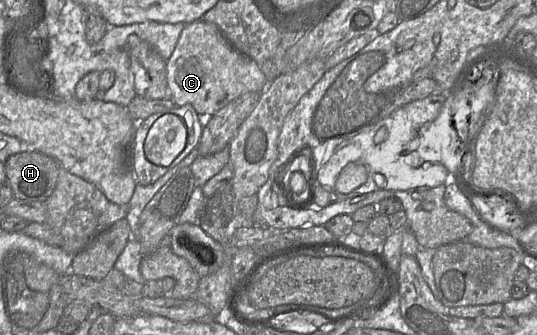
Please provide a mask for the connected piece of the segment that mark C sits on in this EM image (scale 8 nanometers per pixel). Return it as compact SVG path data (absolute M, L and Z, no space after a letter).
M202 20L185 25L172 55L166 60L166 79L174 104L192 109L197 115L205 118L214 115L232 100L246 93L262 93L268 85L266 76L253 59L238 52L215 24Z

